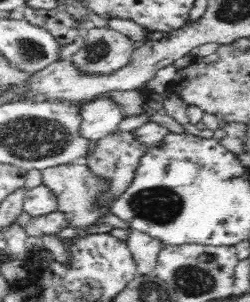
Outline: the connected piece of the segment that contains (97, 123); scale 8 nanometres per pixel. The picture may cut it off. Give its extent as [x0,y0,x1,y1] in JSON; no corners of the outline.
[78,97,123,143]

